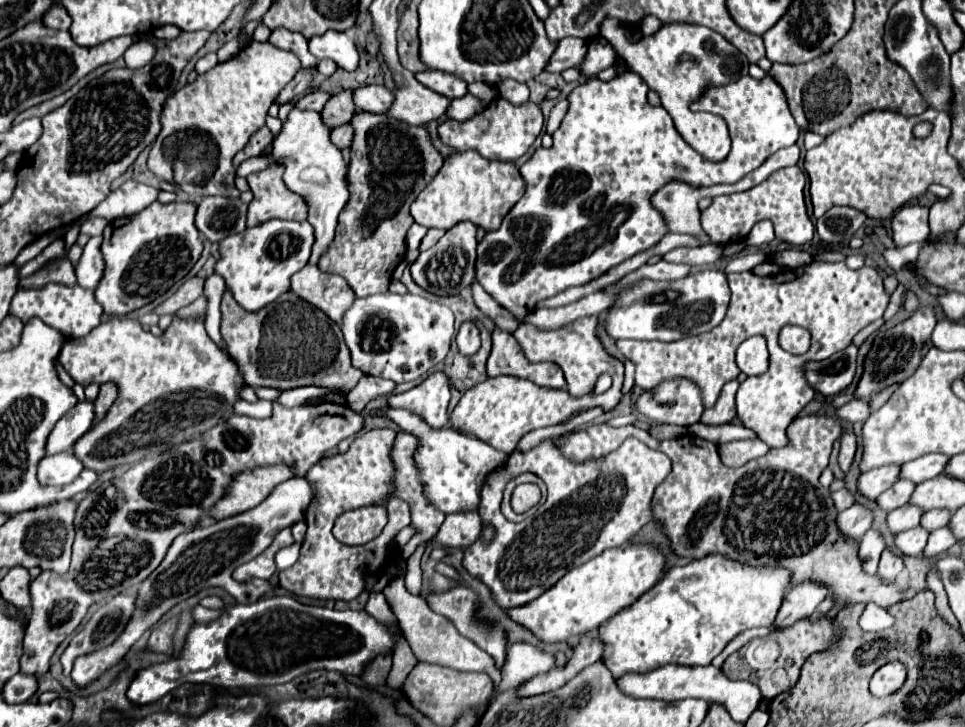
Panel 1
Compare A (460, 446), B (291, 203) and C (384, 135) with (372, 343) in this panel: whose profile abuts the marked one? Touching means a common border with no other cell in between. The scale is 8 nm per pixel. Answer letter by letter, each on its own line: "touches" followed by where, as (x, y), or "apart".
A: apart
B: apart
C: touches (371, 295)

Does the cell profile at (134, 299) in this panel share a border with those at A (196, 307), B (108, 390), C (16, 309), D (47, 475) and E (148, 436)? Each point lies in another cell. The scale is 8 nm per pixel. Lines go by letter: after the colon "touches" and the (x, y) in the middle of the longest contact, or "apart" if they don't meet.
A: apart
B: apart
C: touches (98, 301)
D: apart
E: touches (119, 316)

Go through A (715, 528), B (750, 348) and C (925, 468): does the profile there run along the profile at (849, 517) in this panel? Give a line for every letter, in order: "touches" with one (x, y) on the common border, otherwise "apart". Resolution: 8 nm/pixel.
A: touches (841, 532)
B: apart
C: apart

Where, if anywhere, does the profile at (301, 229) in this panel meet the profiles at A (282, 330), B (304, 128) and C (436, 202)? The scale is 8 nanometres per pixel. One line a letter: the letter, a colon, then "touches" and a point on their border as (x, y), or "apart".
A: touches (258, 309)
B: touches (314, 238)
C: apart

